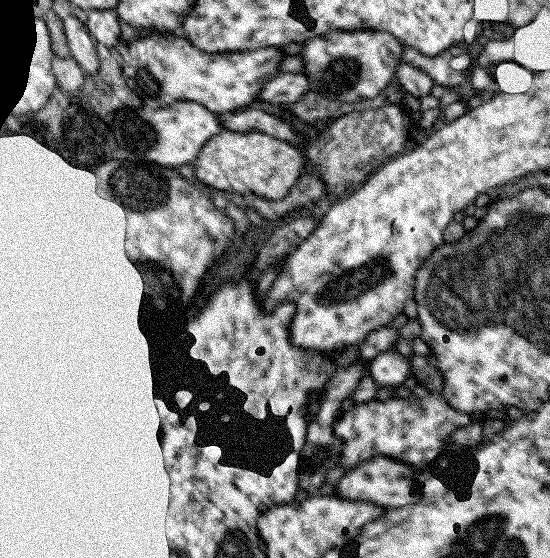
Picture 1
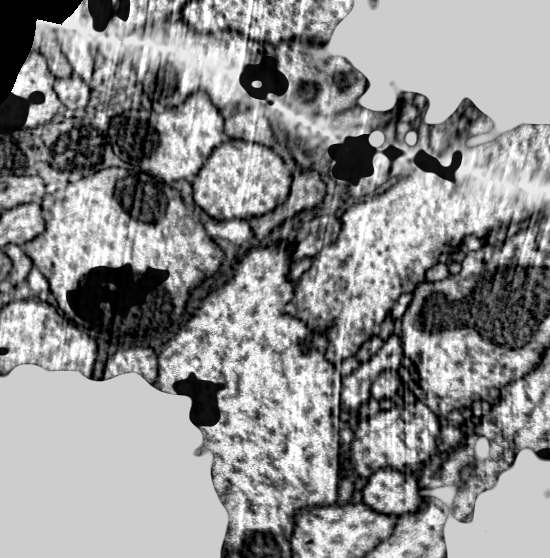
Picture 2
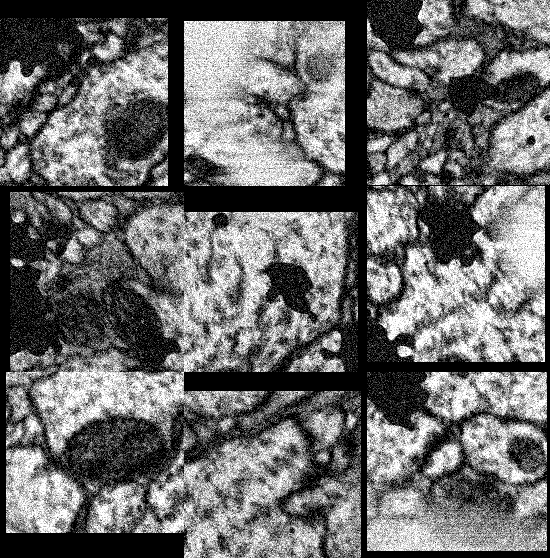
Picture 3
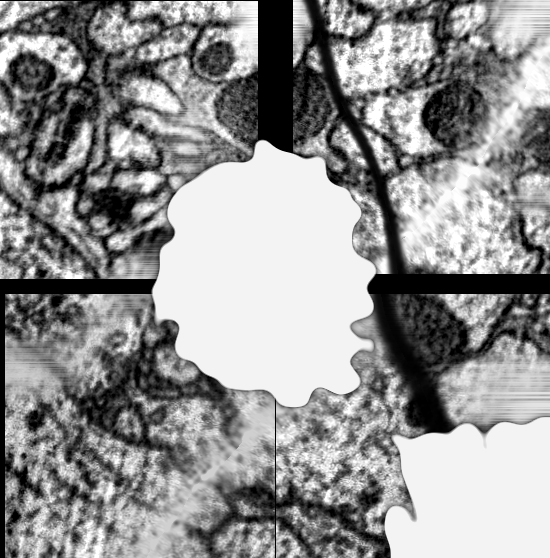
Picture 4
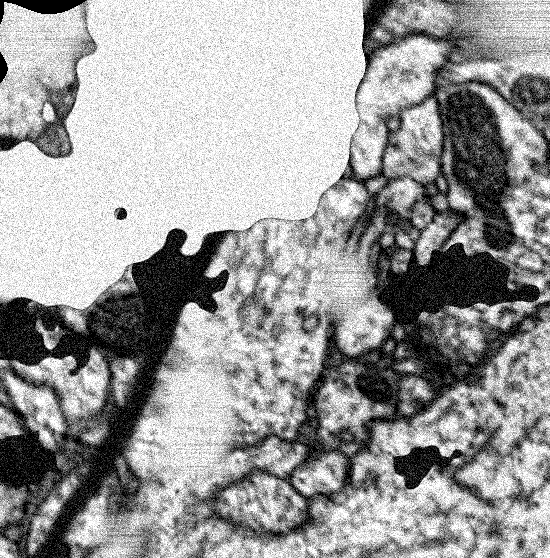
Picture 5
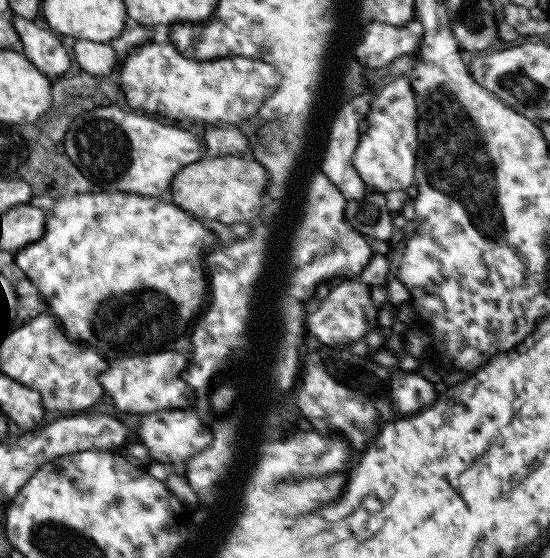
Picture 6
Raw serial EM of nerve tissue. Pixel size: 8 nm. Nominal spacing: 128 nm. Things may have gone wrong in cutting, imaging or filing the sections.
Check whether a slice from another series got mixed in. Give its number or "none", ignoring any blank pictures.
none

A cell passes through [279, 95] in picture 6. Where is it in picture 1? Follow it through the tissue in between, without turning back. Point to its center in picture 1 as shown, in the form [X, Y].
[285, 89]

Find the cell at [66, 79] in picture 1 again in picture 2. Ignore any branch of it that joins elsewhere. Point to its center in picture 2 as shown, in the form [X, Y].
[76, 95]

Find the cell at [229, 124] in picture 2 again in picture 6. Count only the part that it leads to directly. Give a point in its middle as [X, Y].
[222, 141]

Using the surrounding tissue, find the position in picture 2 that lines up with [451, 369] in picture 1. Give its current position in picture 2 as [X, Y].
[425, 375]

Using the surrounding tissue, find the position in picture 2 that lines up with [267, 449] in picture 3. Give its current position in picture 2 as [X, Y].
[281, 249]

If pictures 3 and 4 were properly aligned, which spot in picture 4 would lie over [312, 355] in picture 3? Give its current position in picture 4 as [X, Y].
[262, 529]

